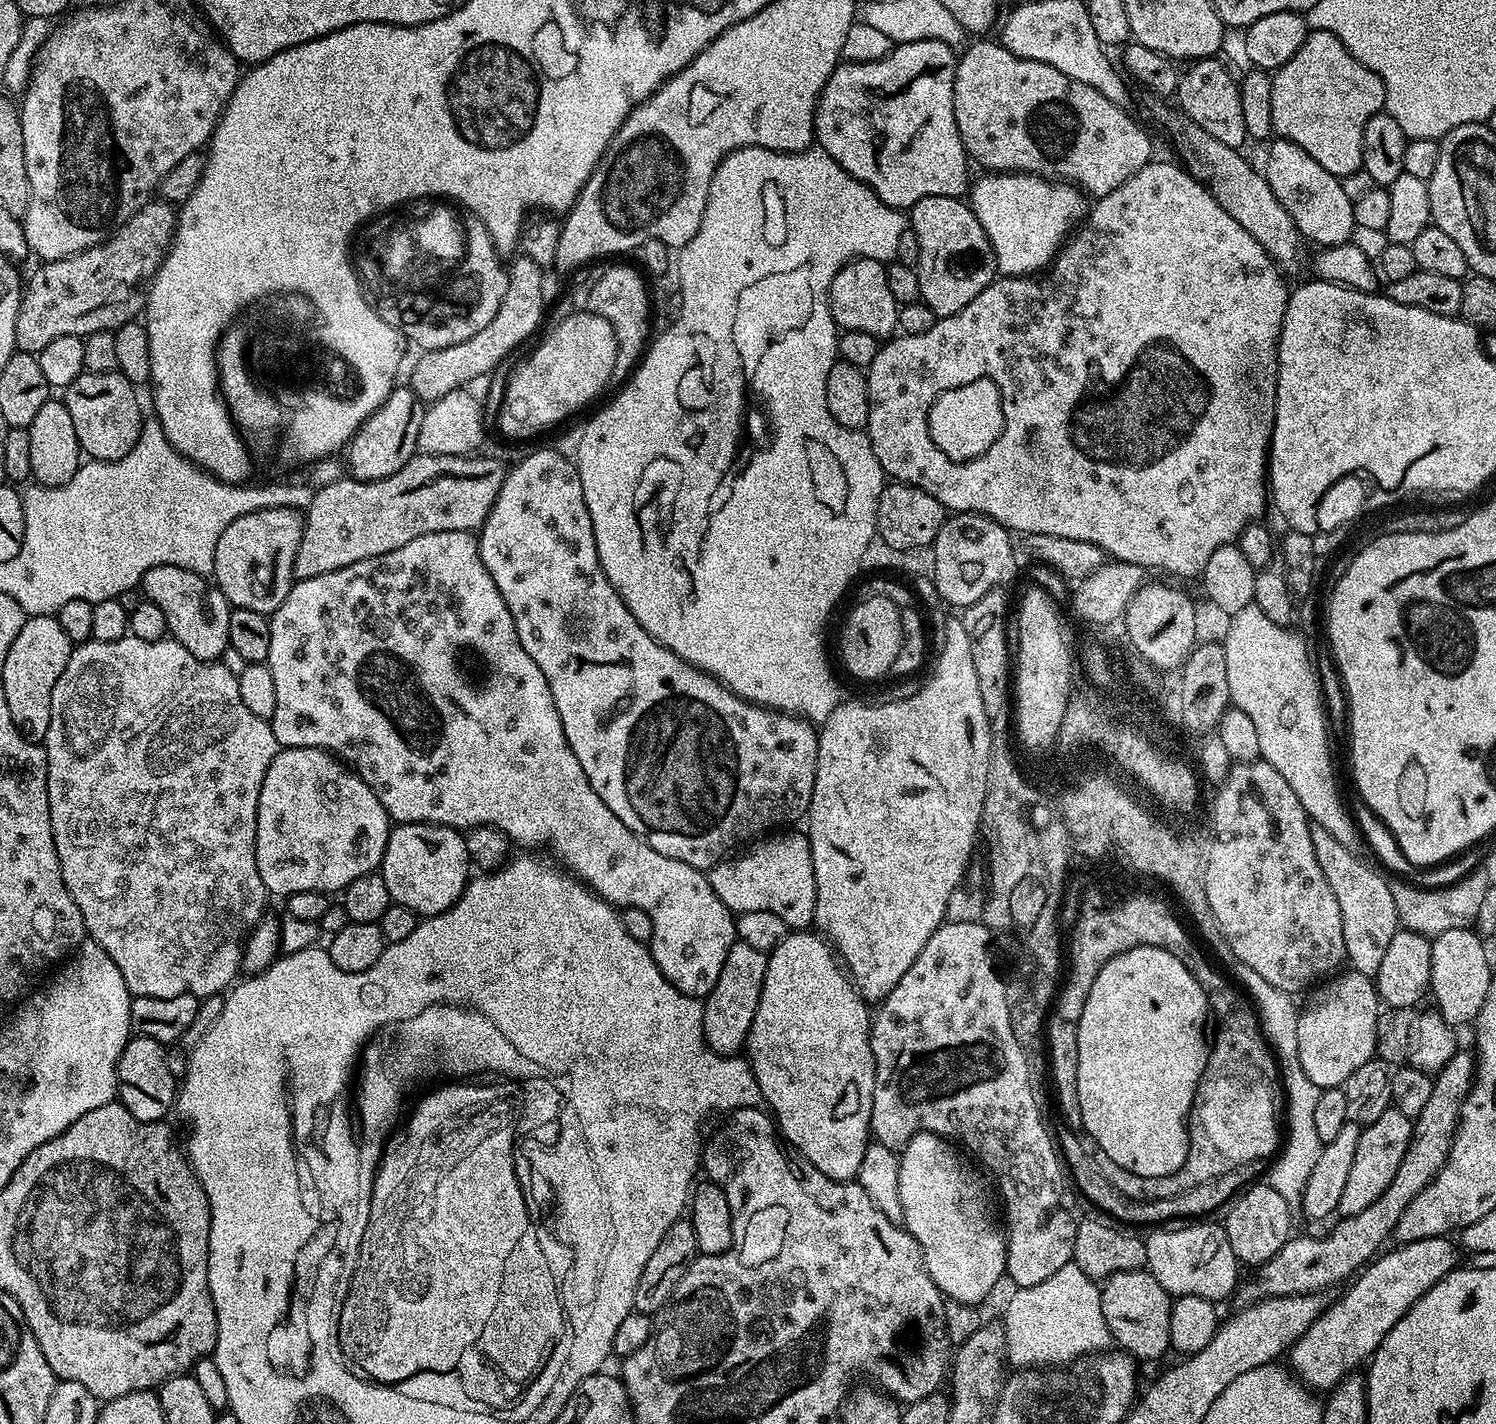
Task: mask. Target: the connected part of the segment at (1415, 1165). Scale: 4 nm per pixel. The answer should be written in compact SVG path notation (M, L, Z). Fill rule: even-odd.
M1457 1050L1439 1072L1435 1073L1430 1099L1422 1109L1422 1114L1414 1118L1412 1139L1399 1157L1396 1172L1390 1178L1390 1186L1386 1186L1382 1194L1378 1194L1378 1198L1370 1202L1370 1206L1360 1208L1358 1214L1337 1219L1329 1236L1293 1235L1282 1246L1282 1250L1274 1254L1274 1258L1255 1269L1256 1277L1249 1284L1241 1283L1237 1287L1234 1293L1237 1305L1247 1306L1257 1300L1269 1300L1272 1296L1323 1293L1328 1290L1324 1288L1332 1288L1340 1283L1343 1285L1349 1277L1359 1273L1385 1247L1383 1244L1387 1242L1388 1236L1390 1240L1395 1233L1398 1218L1406 1210L1406 1206L1410 1206L1412 1199L1442 1170L1452 1145L1452 1136L1460 1123L1460 1107L1464 1105L1464 1100L1472 1089L1475 1074L1476 1061L1473 1053Z

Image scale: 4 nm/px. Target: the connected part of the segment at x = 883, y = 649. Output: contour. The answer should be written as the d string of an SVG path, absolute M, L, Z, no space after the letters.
M865 595L861 604L856 604L844 620L844 629L840 632L840 660L852 676L860 680L876 680L879 676L888 676L894 666L894 657L904 641L901 608L890 598Z

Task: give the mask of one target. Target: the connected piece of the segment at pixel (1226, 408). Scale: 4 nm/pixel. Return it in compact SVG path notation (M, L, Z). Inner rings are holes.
M1156 160L1153 164L1152 161L1145 162L1142 170L1126 178L1126 182L1118 186L1118 190L1110 190L1110 194L1099 197L1095 201L1094 207L1087 213L1086 223L1061 247L1056 259L1043 274L1035 278L1032 276L1000 276L993 280L990 286L986 286L986 290L982 290L982 294L978 294L978 298L974 298L970 306L962 306L958 314L939 317L936 324L930 326L930 330L926 330L926 334L914 334L913 336L900 334L881 343L874 362L866 370L870 390L870 418L866 431L885 477L926 490L926 494L938 498L938 502L953 513L981 512L982 515L998 521L1012 534L1017 534L1016 532L1054 534L1058 538L1078 538L1082 542L1097 544L1116 562L1137 564L1139 568L1145 570L1157 568L1158 571L1169 572L1172 576L1199 577L1203 573L1206 562L1210 562L1210 554L1214 554L1214 550L1222 546L1233 543L1240 537L1245 526L1263 517L1260 515L1263 514L1264 507L1269 507L1270 504L1270 485L1266 477L1272 443L1272 424L1276 420L1278 345L1290 295L1289 285L1284 285L1284 276L1280 272L1283 272L1281 265L1272 260L1270 254L1266 254L1266 250L1262 250L1262 246L1254 242L1254 238L1250 238L1250 230L1246 230L1234 218L1230 218L1230 214L1222 210L1222 206L1214 199L1207 187L1189 172L1184 171L1179 163L1167 164L1164 160Z

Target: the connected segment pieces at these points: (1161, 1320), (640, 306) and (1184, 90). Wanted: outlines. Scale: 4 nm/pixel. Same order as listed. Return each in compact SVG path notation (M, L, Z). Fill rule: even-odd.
M1144 1268L1138 1270L1126 1270L1108 1277L1103 1281L1100 1289L1100 1301L1102 1302L1102 1318L1106 1318L1106 1326L1110 1330L1113 1341L1129 1356L1137 1361L1156 1360L1170 1348L1170 1310L1173 1297L1152 1276L1151 1272Z
M616 264L613 268L604 268L594 282L594 290L590 290L587 311L598 314L610 322L616 339L616 357L611 383L623 385L630 373L640 363L649 343L650 317L652 306L650 303L649 285L644 285L645 277L639 267L631 268L628 264Z
M1216 58L1197 60L1189 67L1192 68L1189 72L1181 75L1178 104L1190 119L1206 130L1206 134L1214 134L1218 142L1226 142L1226 146L1240 150L1245 147L1244 140L1249 139L1246 118L1242 118L1240 86L1237 77L1232 77L1227 66L1218 61Z

